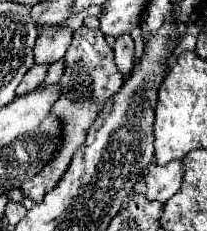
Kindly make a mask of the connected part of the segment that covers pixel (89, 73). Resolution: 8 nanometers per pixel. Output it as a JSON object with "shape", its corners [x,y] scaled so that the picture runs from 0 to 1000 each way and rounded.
{"shape":[[[420,113],[353,130],[353,182],[333,190],[324,234],[314,234],[314,320],[285,346],[285,364],[304,372],[304,407],[285,442],[256,459],[256,494],[285,494],[285,511],[304,511],[304,632],[285,667],[266,667],[266,684],[159,779],[101,805],[130,857],[150,857],[159,874],[198,874],[208,848],[266,814],[266,797],[324,736],[343,675],[391,632],[430,545],[449,537],[478,476],[498,468],[498,442],[517,442],[536,407],[565,407],[575,372],[594,364],[594,320],[556,286],[546,216],[507,182],[507,156],[488,130],[440,130]]]}

